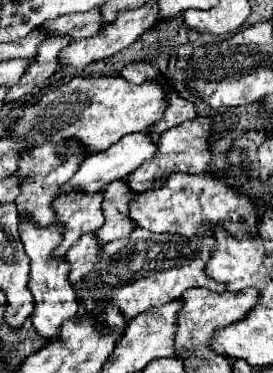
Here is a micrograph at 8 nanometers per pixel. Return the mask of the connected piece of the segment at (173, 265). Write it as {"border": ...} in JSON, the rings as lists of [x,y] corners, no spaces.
{"border":[[[136,228],[128,238],[114,240],[104,246],[96,268],[82,282],[74,284],[76,296],[84,302],[88,312],[94,312],[96,304],[108,302],[116,304],[130,320],[152,306],[178,300],[188,288],[202,286],[222,292],[226,286],[220,282],[216,284],[212,278],[208,278],[208,274],[204,274],[212,246],[214,242],[204,242],[202,236],[180,238],[176,234],[152,234],[144,228]]]}

